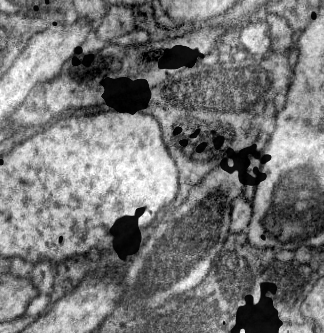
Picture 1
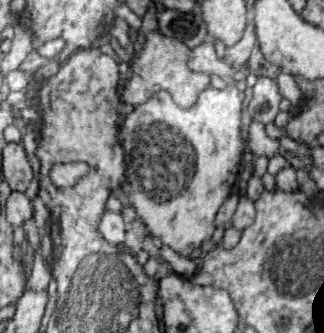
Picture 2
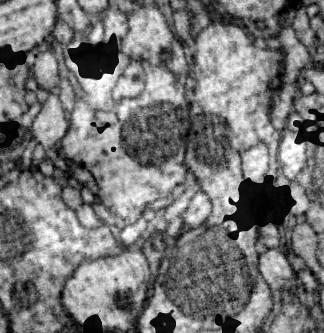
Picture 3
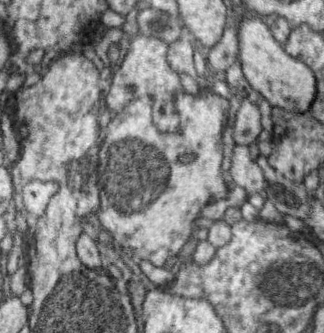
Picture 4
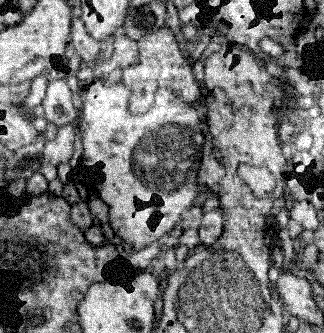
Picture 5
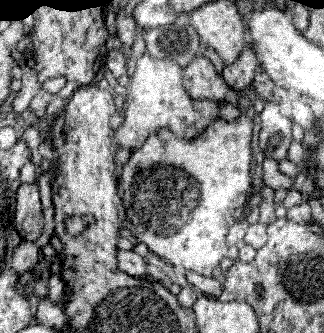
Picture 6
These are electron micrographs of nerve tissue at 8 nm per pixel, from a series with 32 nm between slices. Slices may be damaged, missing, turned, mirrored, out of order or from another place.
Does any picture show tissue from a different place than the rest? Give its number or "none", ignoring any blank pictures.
1

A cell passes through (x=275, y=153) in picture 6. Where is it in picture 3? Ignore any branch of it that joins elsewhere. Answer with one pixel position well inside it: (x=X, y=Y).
(x=47, y=69)

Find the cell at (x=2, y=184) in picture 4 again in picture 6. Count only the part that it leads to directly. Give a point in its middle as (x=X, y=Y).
(x=28, y=219)

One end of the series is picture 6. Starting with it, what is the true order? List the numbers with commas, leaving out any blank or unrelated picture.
6, 2, 5, 4, 3

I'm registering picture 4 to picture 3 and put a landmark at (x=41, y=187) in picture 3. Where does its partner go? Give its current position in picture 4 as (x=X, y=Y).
(x=254, y=234)

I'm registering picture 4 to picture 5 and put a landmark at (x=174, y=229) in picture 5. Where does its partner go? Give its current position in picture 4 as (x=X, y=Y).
(x=122, y=251)

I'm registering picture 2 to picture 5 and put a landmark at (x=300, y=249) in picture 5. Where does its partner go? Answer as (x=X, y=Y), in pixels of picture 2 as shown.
(x=27, y=254)

